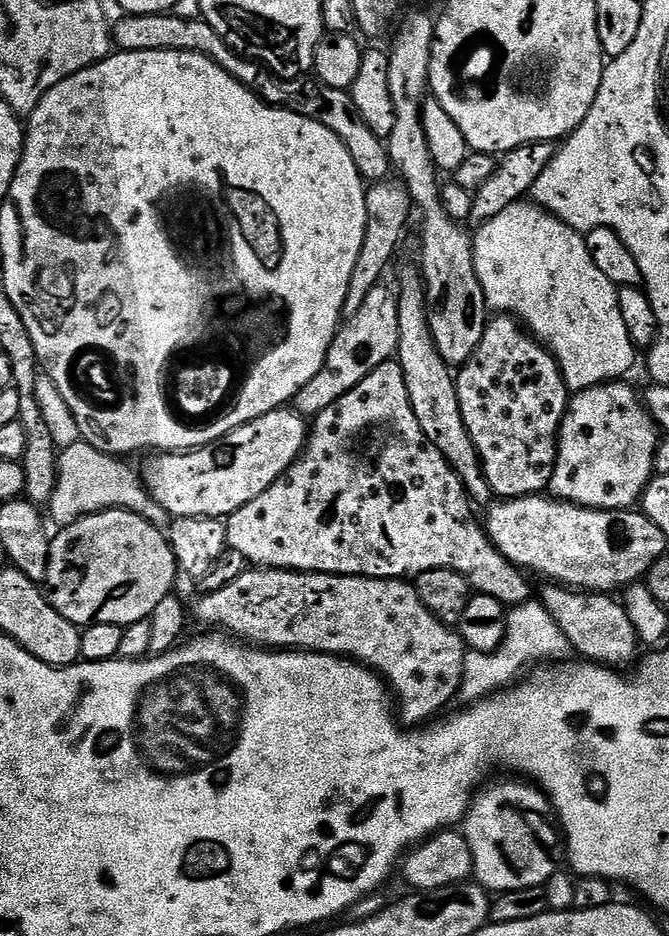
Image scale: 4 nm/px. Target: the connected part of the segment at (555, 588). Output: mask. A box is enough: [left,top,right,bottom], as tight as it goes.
[538,582,638,670]

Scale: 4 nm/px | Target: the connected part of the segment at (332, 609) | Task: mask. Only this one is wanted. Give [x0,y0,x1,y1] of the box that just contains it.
[194,567,466,726]

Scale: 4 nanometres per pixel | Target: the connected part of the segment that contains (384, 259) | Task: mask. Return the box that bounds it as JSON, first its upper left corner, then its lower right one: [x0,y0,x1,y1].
[344,178,414,316]

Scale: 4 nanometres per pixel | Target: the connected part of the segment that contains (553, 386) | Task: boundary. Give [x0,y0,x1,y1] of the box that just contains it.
[455,314,570,500]

